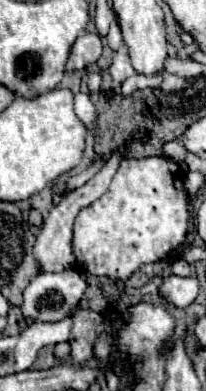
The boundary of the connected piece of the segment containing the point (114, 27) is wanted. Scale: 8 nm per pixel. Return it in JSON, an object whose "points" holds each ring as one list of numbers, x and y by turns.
{"points":[[115,19,110,25,106,36,107,44,113,51,117,51,123,44,123,36,118,21]]}

